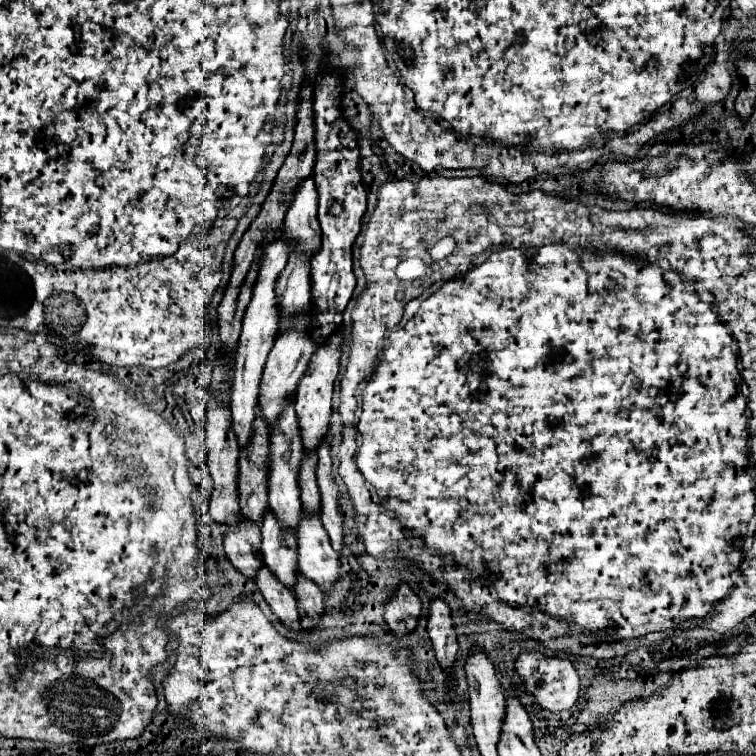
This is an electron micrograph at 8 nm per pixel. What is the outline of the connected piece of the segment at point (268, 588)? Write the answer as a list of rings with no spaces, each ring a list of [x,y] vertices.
[[[266,566],[258,570],[256,586],[262,592],[264,600],[268,602],[268,606],[272,608],[272,612],[276,614],[276,618],[284,626],[288,626],[294,632],[302,630],[300,614],[298,614],[298,606],[296,606],[296,596],[286,586],[282,586]]]

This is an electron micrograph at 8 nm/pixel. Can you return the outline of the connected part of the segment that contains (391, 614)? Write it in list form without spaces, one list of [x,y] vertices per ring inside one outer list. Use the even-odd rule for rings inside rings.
[[[400,584],[396,596],[384,604],[388,630],[394,636],[404,636],[416,630],[420,620],[420,610],[422,610],[420,598],[406,584]]]

